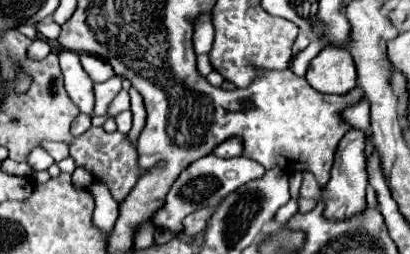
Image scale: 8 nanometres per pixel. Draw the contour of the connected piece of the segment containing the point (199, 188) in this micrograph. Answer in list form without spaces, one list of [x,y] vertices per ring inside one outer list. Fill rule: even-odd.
[[[215,154],[203,156],[195,164],[189,164],[179,174],[179,178],[175,180],[175,184],[169,190],[165,206],[153,216],[153,222],[159,228],[167,228],[173,234],[179,234],[179,228],[183,226],[181,222],[187,214],[193,214],[195,210],[201,210],[201,208],[215,208],[217,200],[231,194],[235,188],[263,176],[263,172],[265,172],[265,168],[261,164],[257,164],[255,160],[245,158],[245,156],[235,156],[235,158],[227,158],[227,160],[219,158]]]

